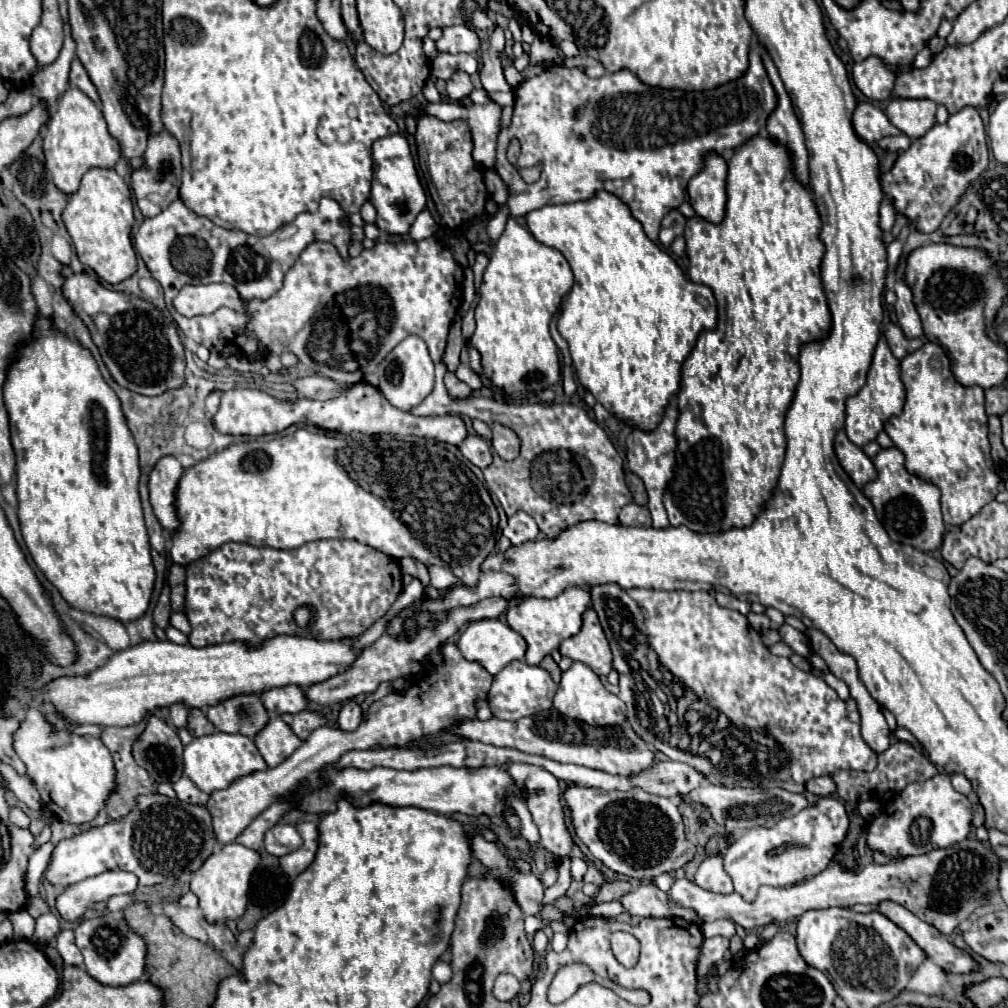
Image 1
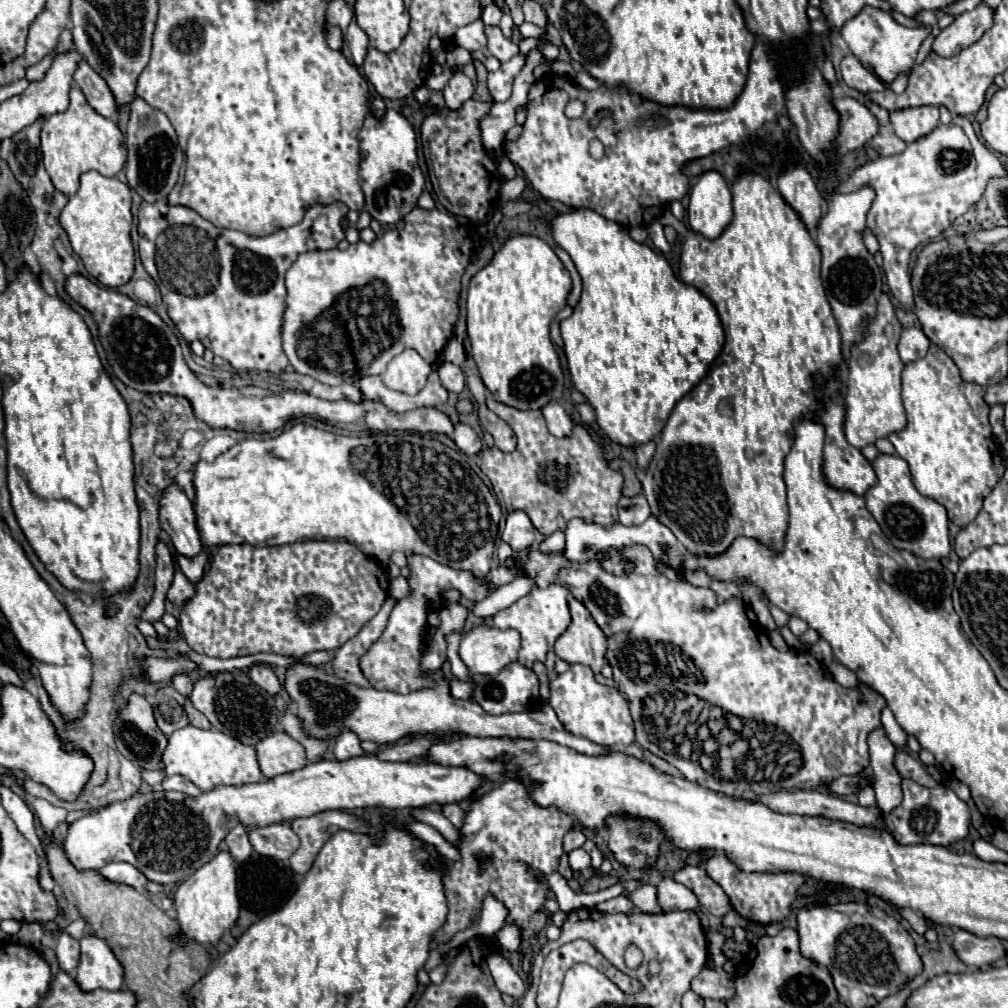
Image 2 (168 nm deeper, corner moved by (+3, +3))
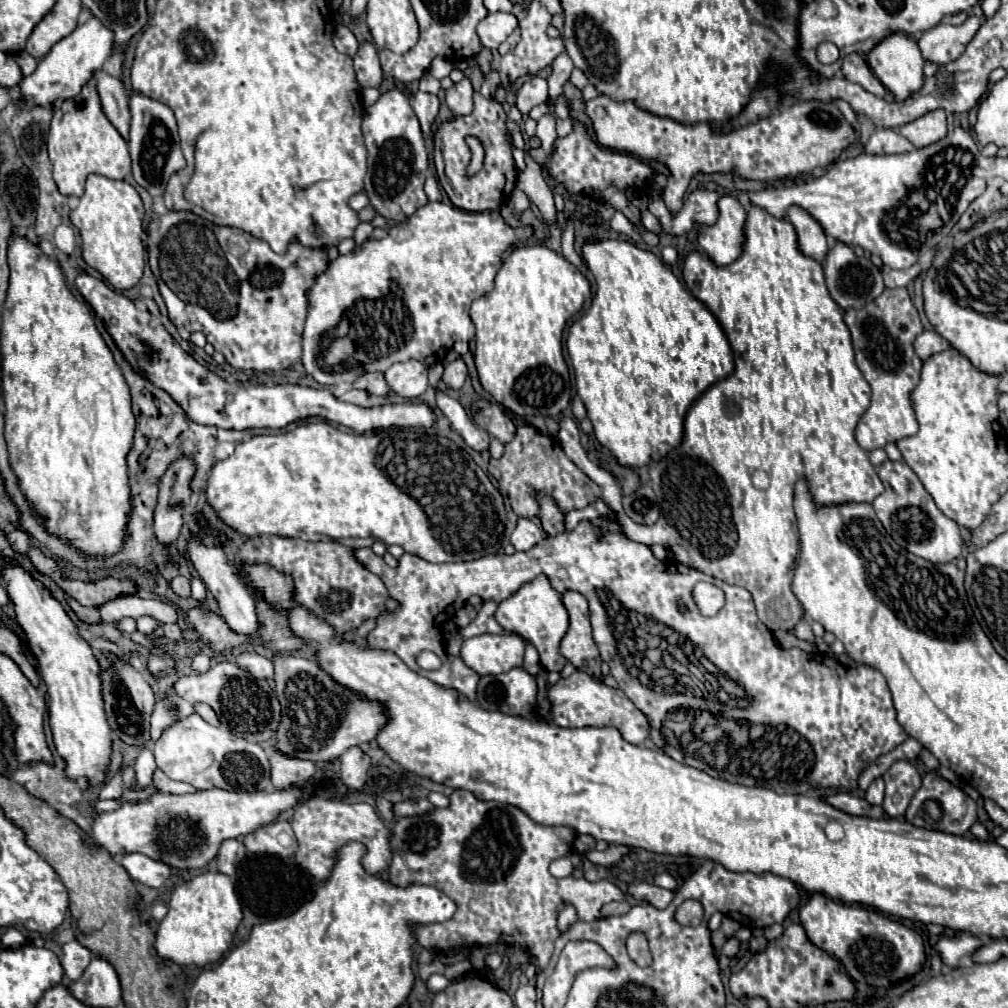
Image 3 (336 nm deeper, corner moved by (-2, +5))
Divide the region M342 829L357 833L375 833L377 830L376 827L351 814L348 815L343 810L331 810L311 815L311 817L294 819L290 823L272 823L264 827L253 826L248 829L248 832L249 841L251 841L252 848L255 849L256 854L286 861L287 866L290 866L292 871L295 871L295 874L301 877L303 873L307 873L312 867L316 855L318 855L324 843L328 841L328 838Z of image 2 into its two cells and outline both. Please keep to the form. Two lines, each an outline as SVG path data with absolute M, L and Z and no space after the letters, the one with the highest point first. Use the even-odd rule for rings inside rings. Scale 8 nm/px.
M343 810L323 811L311 817L298 818L290 822L292 830L300 838L300 846L286 860L287 866L295 871L298 877L312 867L316 855L336 831L345 829L357 833L375 833L376 827L364 820L347 814Z
M289 822L272 823L248 829L249 841L259 856L286 861L300 846Z

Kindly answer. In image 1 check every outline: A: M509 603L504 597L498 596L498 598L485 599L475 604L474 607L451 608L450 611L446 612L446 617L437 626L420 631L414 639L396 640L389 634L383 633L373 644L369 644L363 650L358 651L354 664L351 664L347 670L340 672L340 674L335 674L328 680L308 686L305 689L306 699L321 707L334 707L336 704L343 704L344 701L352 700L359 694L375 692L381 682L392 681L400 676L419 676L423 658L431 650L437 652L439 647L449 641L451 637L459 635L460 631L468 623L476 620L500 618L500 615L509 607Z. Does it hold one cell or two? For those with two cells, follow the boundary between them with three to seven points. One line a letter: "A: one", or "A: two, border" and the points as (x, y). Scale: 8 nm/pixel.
A: one

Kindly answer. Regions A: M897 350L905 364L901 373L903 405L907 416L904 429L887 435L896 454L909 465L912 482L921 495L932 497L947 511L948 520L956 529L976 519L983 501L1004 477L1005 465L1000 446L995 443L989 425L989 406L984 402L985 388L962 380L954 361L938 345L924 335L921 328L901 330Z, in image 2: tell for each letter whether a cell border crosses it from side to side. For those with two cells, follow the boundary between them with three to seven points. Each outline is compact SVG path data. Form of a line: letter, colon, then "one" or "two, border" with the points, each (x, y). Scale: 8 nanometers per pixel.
A: two, border (931, 344), (923, 356), (905, 364)

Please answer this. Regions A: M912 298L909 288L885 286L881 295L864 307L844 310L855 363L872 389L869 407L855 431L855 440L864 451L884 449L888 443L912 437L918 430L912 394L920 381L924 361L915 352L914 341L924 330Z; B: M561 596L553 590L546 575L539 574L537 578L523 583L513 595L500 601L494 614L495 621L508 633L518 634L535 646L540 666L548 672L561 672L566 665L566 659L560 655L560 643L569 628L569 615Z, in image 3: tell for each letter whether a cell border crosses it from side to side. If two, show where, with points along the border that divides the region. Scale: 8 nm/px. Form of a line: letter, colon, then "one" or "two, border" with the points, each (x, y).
A: one
B: one

